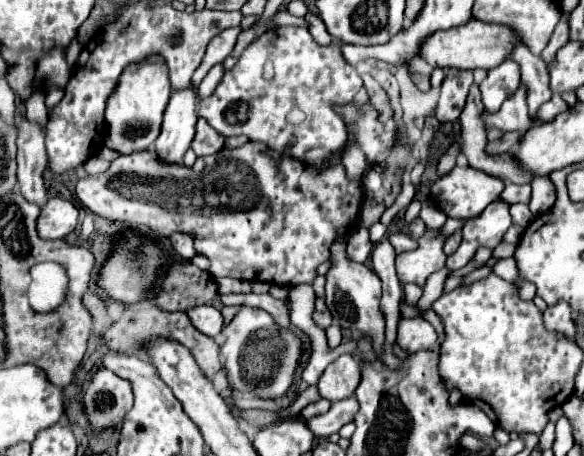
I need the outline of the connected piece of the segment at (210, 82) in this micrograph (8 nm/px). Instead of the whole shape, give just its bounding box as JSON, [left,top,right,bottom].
[198,63,224,101]

